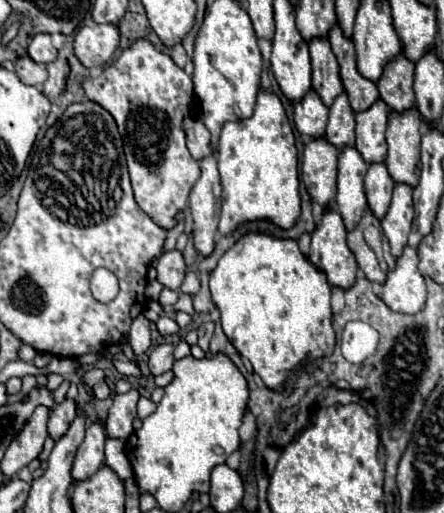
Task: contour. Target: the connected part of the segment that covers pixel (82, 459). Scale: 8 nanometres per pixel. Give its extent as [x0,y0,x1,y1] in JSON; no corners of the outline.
[71,422,107,484]

